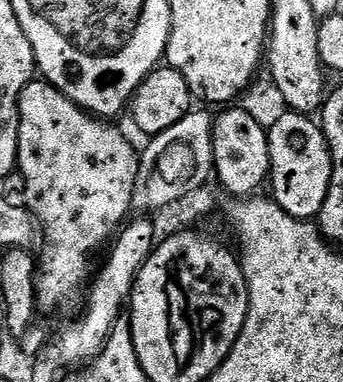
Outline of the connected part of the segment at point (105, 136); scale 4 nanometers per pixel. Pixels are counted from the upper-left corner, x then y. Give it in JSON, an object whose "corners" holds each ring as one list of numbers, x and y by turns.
{"corners":[[34,79,24,88,20,96,20,138,18,139,18,147,20,148,20,156,18,158,19,176,24,176,24,197,26,208,33,217,36,218,39,228,48,238,44,241,44,254,38,257,38,276,36,279,36,304,41,310,56,309,59,305,68,305,82,290,89,284,90,278,93,276,94,267,92,269,92,256,117,236,118,230,129,220,130,212,133,210,131,196,134,195,135,177,138,175,140,158,138,149,135,149,118,130,115,124,109,123,104,119,97,119,93,114,84,112,80,106,75,105,66,95,62,95,55,89,53,85,48,84,43,79]]}

